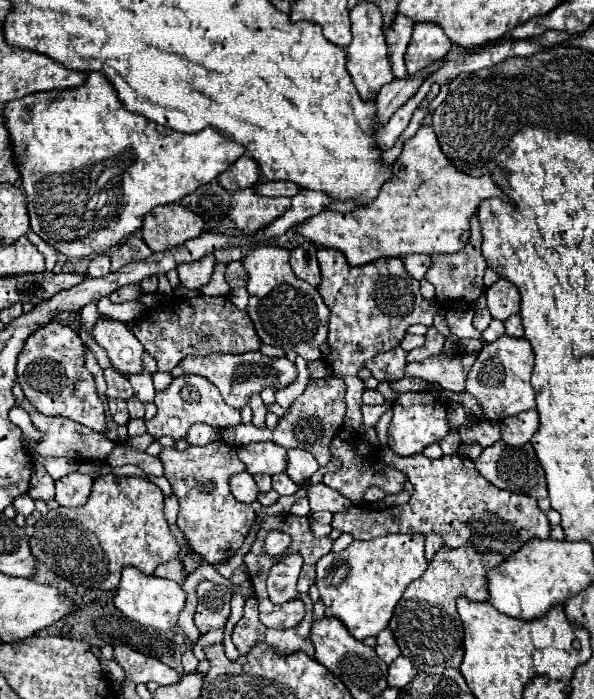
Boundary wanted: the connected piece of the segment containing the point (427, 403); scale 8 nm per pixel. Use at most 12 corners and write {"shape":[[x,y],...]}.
{"shape":[[429,392],[393,402],[389,448],[413,456],[449,432],[447,404]]}

